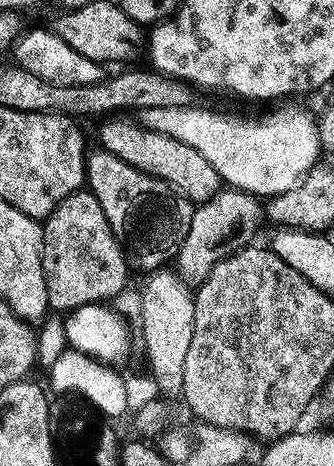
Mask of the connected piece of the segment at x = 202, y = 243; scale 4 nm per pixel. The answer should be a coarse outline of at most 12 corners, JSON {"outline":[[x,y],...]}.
{"outline":[[219,189],[195,208],[176,258],[191,286],[253,242],[263,202]]}

